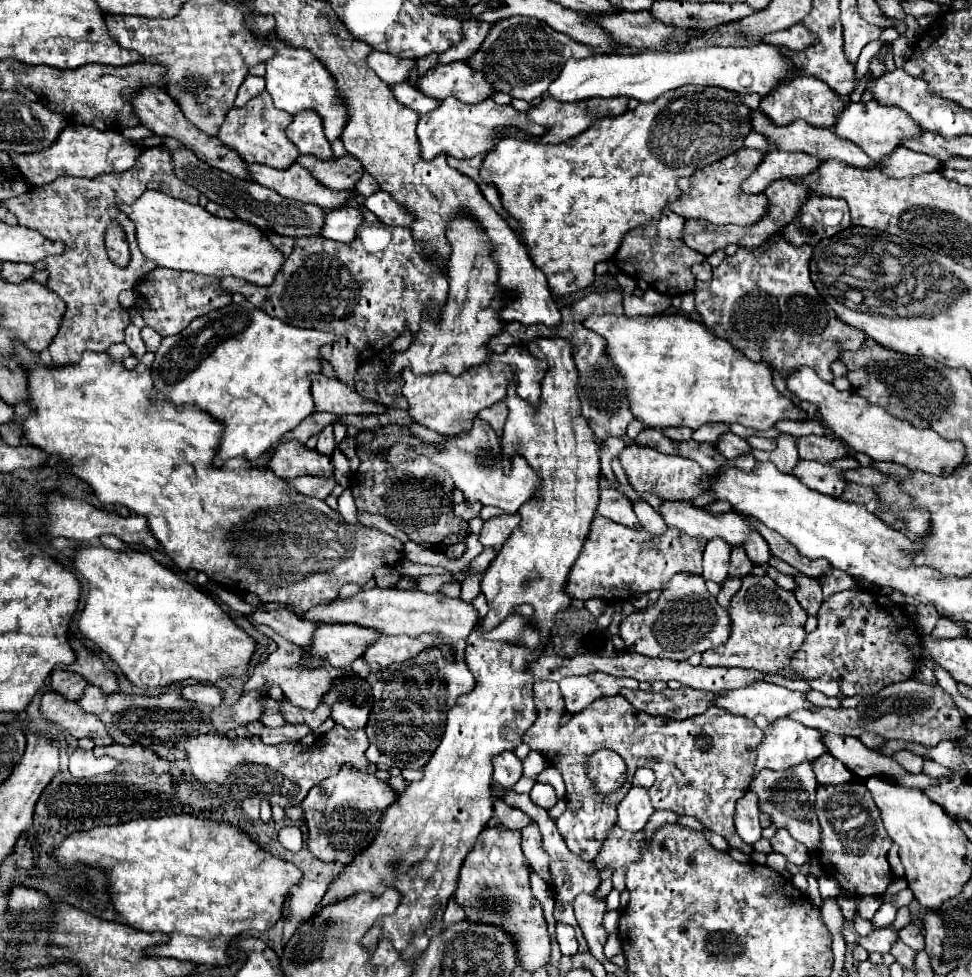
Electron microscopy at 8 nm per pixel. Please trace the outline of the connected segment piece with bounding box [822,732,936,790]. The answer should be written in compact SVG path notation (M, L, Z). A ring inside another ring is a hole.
M822 732L822 734L824 734L824 742L828 746L828 752L834 758L838 758L840 762L844 762L846 768L860 780L872 778L872 776L884 776L904 788L928 790L930 786L936 786L934 778L930 778L926 774L906 772L890 756L874 754L874 750L868 750L858 738L842 738L836 734L826 734L826 732Z

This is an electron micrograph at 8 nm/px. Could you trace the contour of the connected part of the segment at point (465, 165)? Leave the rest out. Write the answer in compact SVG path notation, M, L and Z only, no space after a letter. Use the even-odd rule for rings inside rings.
M448 156L448 164L450 168L458 170L460 174L472 178L476 184L480 184L480 176L478 176L478 170L480 170L480 164L482 164L482 156L478 158L472 158L472 160L458 160L458 158L452 158Z

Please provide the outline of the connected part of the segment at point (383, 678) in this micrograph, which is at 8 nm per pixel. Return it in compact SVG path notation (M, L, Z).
M426 650L420 654L420 658L382 668L380 678L372 686L374 706L370 712L370 720L366 724L366 734L370 740L366 758L376 766L384 764L388 768L398 768L398 770L404 770L404 768L422 770L442 740L444 726L446 726L446 712L452 706L456 706L462 694L468 694L474 690L474 682L476 680L462 658L448 662L440 650Z

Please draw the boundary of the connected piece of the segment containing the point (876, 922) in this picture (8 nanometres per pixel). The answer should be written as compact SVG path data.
M882 904L880 910L876 912L876 916L872 918L872 926L878 930L878 928L884 928L884 926L890 926L892 920L896 916L896 908L890 906L890 904Z

